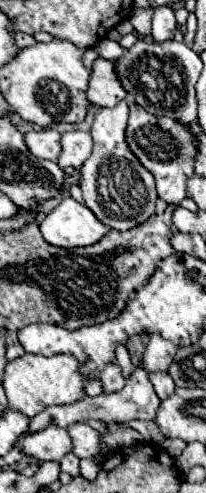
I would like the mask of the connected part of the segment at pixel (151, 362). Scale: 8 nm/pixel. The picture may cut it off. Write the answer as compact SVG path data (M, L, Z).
M157 334L149 336L149 344L147 350L143 354L143 368L147 372L159 372L159 370L167 370L169 364L173 362L173 356L177 354L177 346Z

